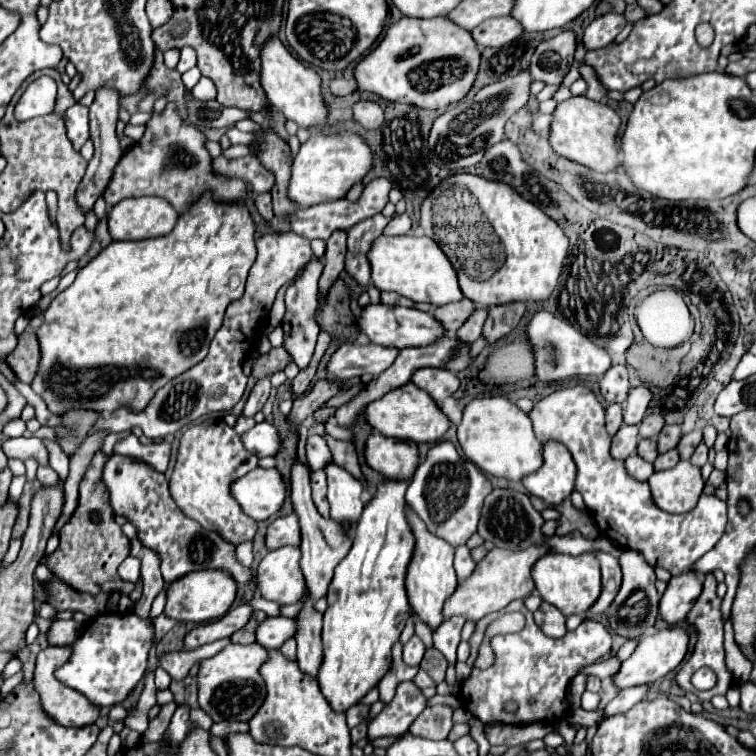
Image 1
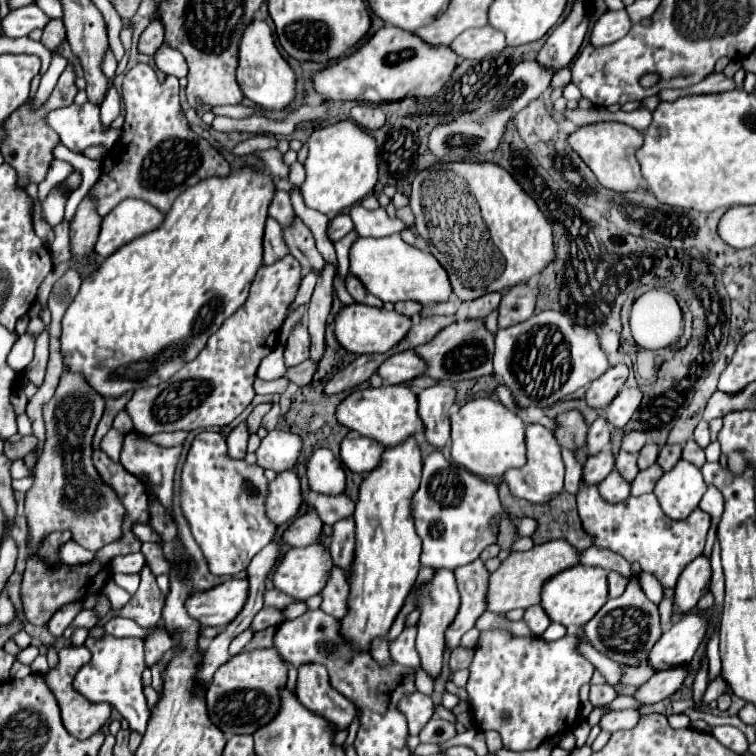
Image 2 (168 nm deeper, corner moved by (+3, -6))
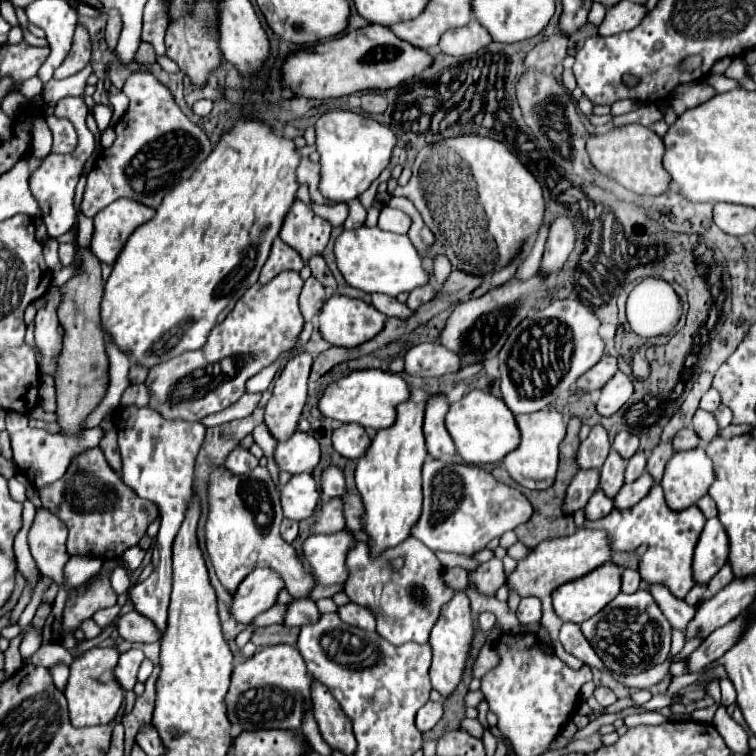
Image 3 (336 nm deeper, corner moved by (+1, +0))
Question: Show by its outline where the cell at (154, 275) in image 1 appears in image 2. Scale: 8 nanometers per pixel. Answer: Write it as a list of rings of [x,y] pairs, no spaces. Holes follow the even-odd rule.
[[[242,166],[238,170],[232,170],[224,178],[204,178],[198,184],[186,188],[174,200],[174,204],[172,204],[170,212],[164,216],[164,222],[160,228],[148,232],[142,238],[136,238],[134,242],[124,244],[120,250],[116,250],[112,256],[108,256],[102,266],[96,268],[94,276],[86,278],[82,282],[78,296],[74,298],[74,302],[70,304],[70,308],[66,310],[66,316],[62,320],[60,344],[62,344],[62,354],[64,354],[64,366],[72,368],[72,372],[82,372],[96,392],[100,392],[104,398],[112,398],[112,396],[124,394],[126,390],[142,388],[142,380],[144,380],[144,386],[162,384],[164,380],[174,376],[184,364],[192,362],[200,354],[200,350],[206,346],[206,340],[222,326],[222,322],[244,304],[244,300],[246,300],[244,286],[246,286],[246,296],[248,296],[248,288],[250,288],[258,268],[262,266],[262,238],[264,238],[264,224],[268,218],[268,204],[272,202],[272,192],[276,192],[274,178],[252,166]]]

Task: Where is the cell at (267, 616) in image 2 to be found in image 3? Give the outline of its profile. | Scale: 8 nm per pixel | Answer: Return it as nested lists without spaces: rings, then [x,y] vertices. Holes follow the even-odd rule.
[[[294,598],[290,604],[286,604],[284,624],[286,626],[304,626],[306,622],[314,622],[314,618],[318,618],[318,614],[320,612],[312,600]]]

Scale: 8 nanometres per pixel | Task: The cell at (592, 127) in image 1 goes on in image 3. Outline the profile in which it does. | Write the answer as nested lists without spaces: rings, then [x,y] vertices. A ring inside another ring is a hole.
[[[626,124],[612,128],[604,134],[592,134],[586,142],[586,150],[594,168],[624,186],[634,194],[662,194],[670,188],[670,176],[662,168],[664,142],[662,138],[642,124]]]

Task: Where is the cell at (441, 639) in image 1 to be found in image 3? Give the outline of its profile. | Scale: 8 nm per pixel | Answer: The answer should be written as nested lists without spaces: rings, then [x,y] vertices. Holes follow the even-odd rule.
[[[492,558],[484,564],[480,564],[476,570],[468,574],[470,584],[484,596],[496,596],[496,590],[504,584],[506,574],[502,570],[502,560]]]

